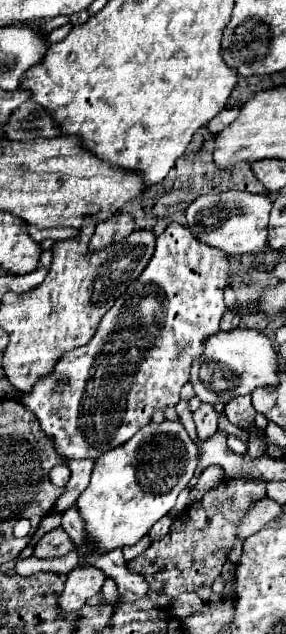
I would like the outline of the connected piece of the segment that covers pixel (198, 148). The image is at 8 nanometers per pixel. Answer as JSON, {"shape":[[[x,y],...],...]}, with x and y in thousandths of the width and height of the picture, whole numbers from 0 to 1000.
{"shape":[[[706,200],[699,207],[685,207],[685,213],[671,216],[657,235],[643,238],[636,248],[622,248],[615,254],[615,285],[608,285],[608,295],[587,308],[559,311],[559,317],[538,323],[538,339],[545,342],[587,342],[615,333],[650,333],[657,323],[692,314],[699,308],[720,308],[720,304],[769,304],[769,301],[797,301],[797,298],[846,298],[846,301],[867,301],[867,304],[923,304],[930,298],[909,292],[909,285],[888,279],[881,267],[874,267],[874,257],[846,254],[832,260],[818,260],[811,267],[762,267],[748,251],[741,251],[741,241],[748,241],[748,210],[727,203],[727,200]]]}

